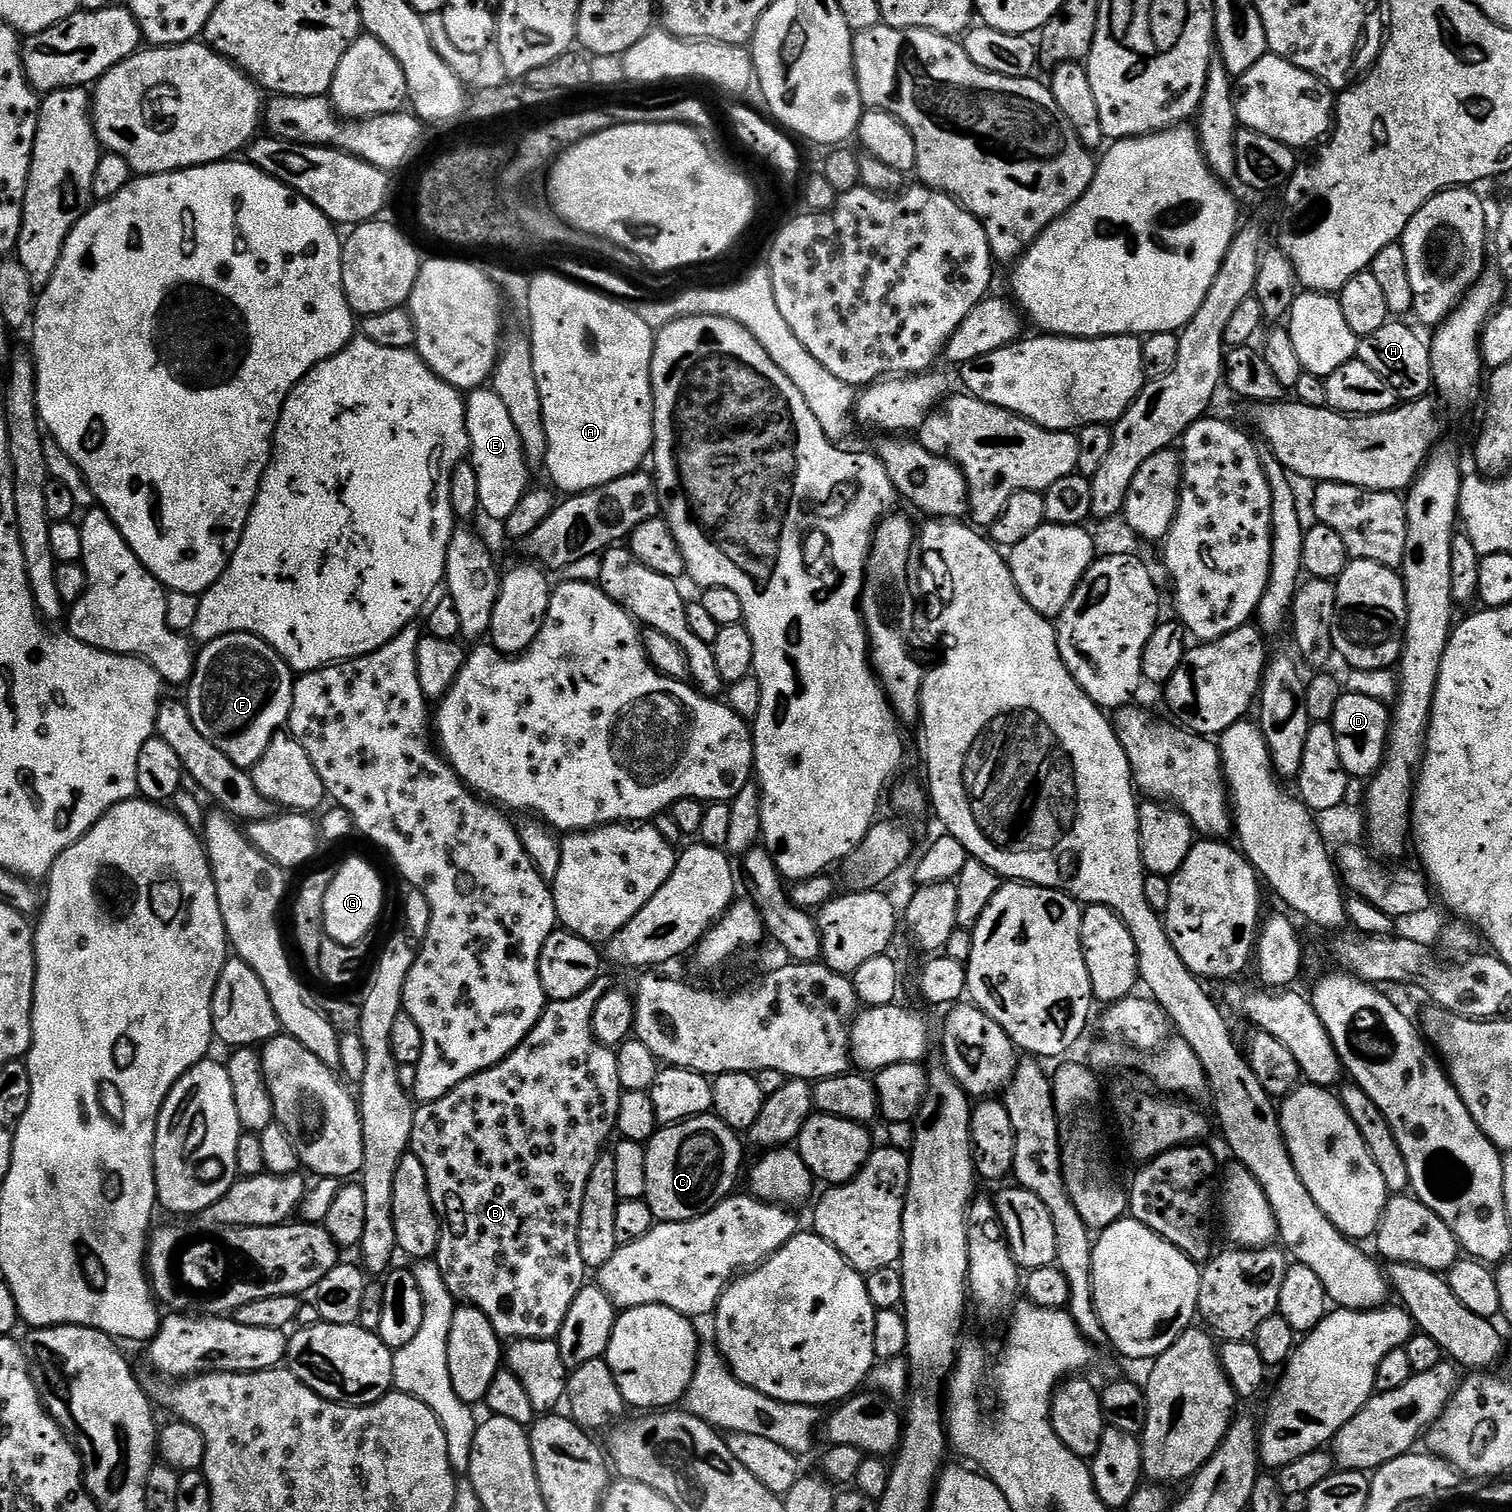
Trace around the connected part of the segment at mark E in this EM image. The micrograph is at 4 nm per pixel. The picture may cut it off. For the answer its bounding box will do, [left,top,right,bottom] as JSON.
[464,390,530,522]

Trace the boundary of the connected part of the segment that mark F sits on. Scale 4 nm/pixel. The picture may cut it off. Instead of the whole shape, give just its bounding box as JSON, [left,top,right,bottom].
[186,632,293,770]

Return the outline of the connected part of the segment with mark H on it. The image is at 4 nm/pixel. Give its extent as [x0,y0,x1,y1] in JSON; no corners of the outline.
[1357,320,1432,401]

